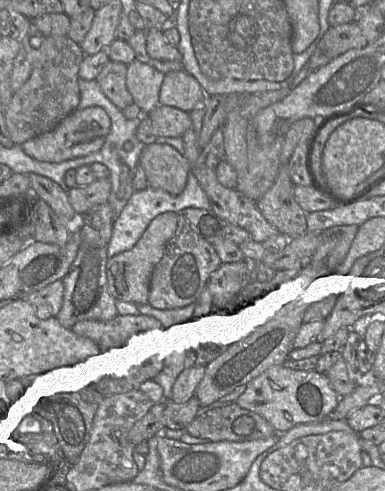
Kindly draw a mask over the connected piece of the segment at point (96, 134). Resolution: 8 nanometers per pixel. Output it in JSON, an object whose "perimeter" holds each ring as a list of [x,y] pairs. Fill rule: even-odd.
{"perimeter":[[[92,106],[85,109],[75,109],[52,131],[24,142],[21,147],[28,156],[35,160],[59,163],[99,151],[106,141],[110,127],[110,117],[102,107]]]}

